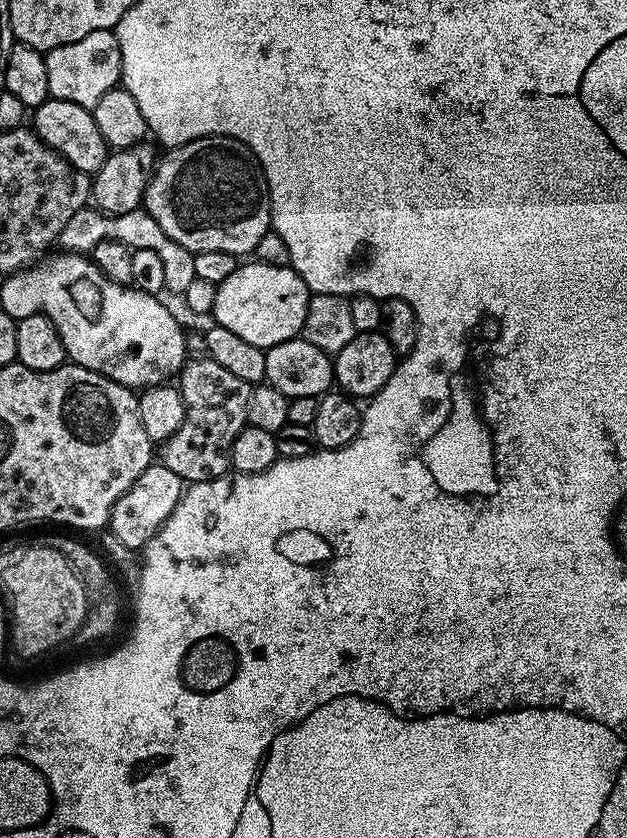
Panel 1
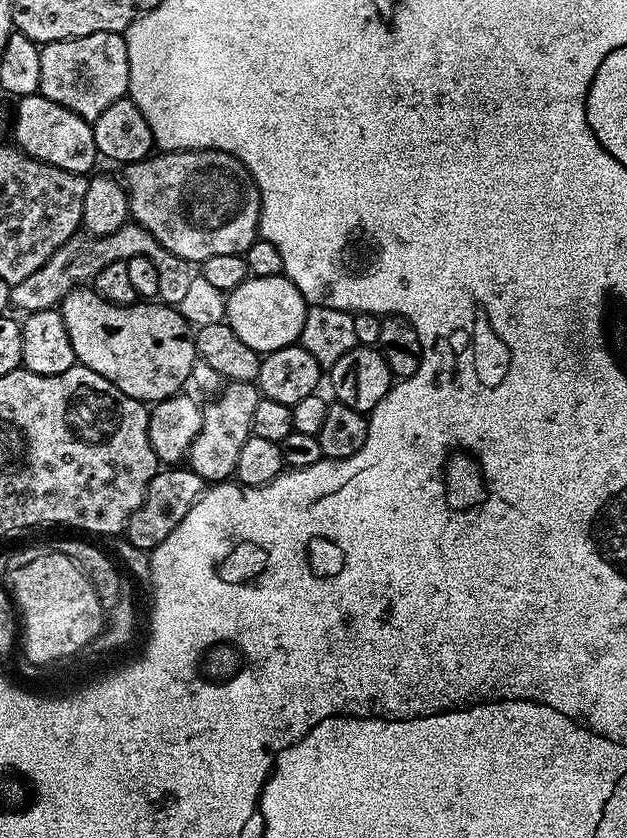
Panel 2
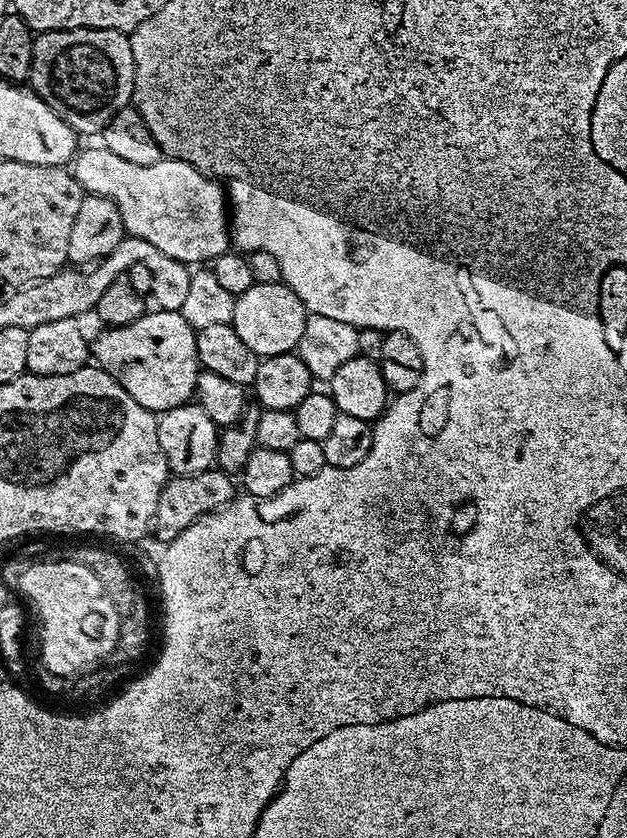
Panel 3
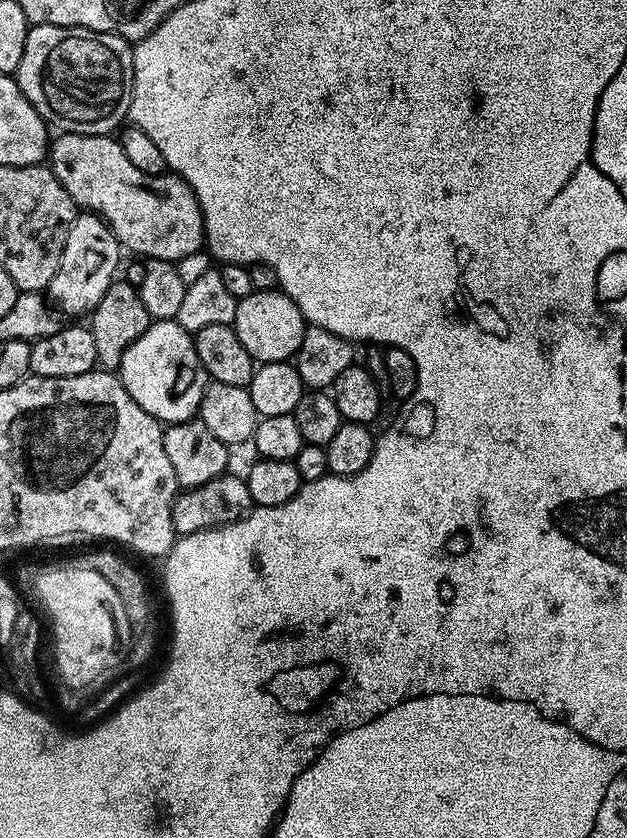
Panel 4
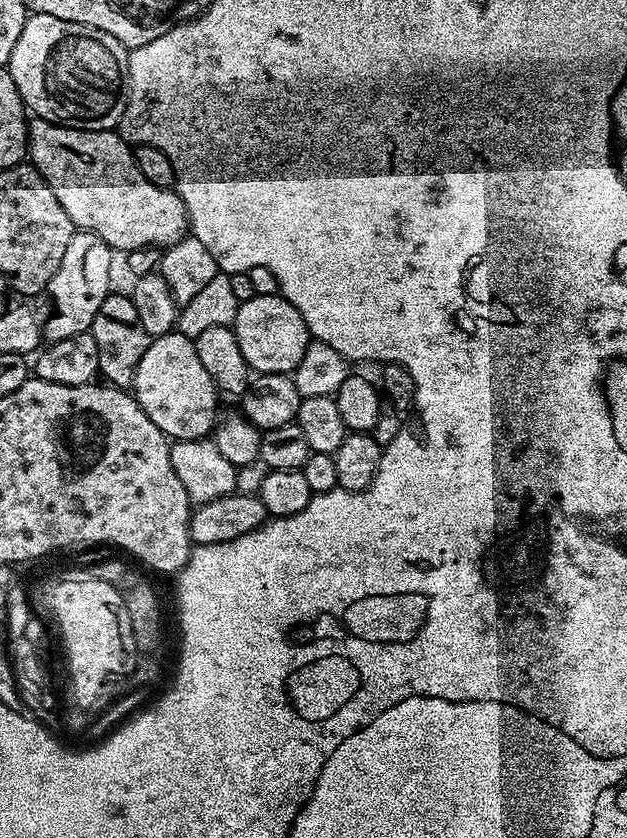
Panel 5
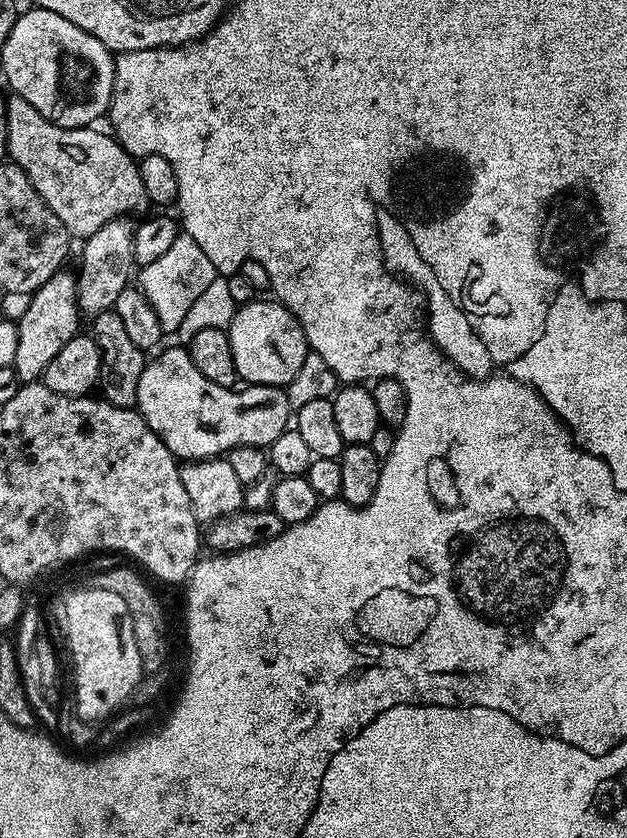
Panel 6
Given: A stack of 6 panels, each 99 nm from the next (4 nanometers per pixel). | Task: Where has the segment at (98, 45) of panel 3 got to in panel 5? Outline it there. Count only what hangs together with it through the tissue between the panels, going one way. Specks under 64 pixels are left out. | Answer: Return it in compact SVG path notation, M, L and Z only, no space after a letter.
M33 12L6 67L33 117L67 128L107 132L119 125L128 101L128 53L114 34Z

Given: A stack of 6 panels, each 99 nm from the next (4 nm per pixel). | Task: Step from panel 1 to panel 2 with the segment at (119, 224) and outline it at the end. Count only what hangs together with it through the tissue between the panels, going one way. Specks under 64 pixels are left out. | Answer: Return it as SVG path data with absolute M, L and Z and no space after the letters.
M135 222L124 224L118 230L114 230L114 234L73 236L37 272L30 274L30 278L22 278L22 282L11 285L12 304L16 308L21 308L21 313L24 314L56 308L73 288L87 285L95 278L98 270L102 270L102 266L110 266L110 262L119 260L128 261L135 256L150 258L150 262L158 266L159 299L169 306L179 306L185 293L188 293L190 282L194 277L193 261L178 258L173 252L166 250L166 246L162 246L162 242L154 238L154 234L150 234Z

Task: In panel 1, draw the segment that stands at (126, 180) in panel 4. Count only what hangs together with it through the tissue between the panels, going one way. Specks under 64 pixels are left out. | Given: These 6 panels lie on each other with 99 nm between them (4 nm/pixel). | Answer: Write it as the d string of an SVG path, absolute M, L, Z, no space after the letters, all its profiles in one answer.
M199 136L196 140L191 140L185 144L179 145L175 150L168 150L165 156L159 157L158 163L153 167L148 177L148 188L144 192L144 203L142 205L145 212L154 218L154 222L158 222L158 226L162 226L162 230L166 230L166 234L174 242L178 242L178 246L182 246L190 253L205 252L206 250L222 250L226 254L237 258L244 258L247 254L255 253L258 242L262 239L262 234L266 234L272 226L272 203L268 197L268 183L264 177L264 172L260 168L260 162L256 155L248 149L241 140L234 140L230 136Z

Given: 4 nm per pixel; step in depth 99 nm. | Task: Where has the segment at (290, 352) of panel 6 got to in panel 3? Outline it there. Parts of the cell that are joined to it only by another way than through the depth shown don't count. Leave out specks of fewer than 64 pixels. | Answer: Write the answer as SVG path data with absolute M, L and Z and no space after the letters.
M287 283L252 284L246 294L235 297L233 306L232 329L260 357L277 356L296 350L299 339L305 329L309 313L306 304L300 301L300 296Z

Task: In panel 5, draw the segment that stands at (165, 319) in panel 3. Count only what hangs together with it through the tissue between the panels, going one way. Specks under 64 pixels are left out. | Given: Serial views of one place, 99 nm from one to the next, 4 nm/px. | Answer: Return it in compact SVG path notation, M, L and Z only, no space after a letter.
M180 331L167 332L149 343L136 367L131 391L150 422L173 441L202 440L216 427L218 389L210 374L202 370L202 362L198 362L194 340Z

